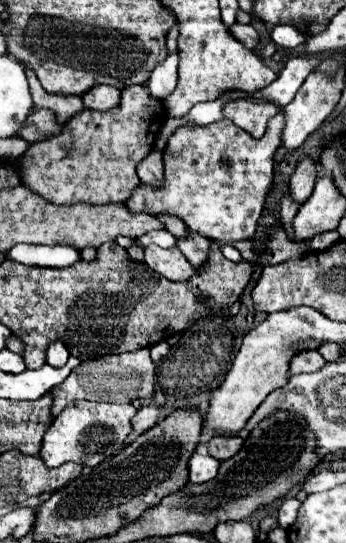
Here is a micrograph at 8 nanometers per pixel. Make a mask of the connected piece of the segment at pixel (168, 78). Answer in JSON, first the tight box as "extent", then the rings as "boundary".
{"extent":[147,56,177,100],"boundary":[[[167,56],[165,62],[161,62],[149,76],[147,82],[151,96],[165,100],[177,86],[177,56]]]}

